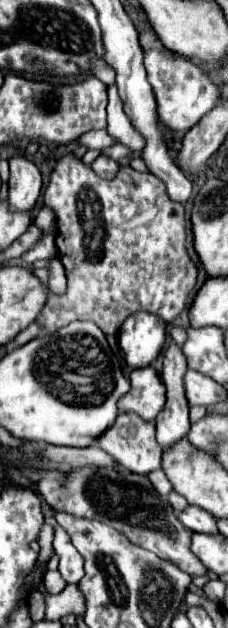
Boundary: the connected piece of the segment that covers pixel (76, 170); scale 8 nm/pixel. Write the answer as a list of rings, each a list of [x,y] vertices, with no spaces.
[[[68,154],[58,160],[50,174],[50,182],[44,190],[44,206],[56,216],[56,248],[66,268],[68,290],[60,296],[48,294],[46,306],[36,318],[42,326],[42,334],[56,332],[74,320],[92,320],[104,334],[116,334],[122,322],[134,312],[150,312],[172,322],[190,304],[198,282],[198,266],[186,250],[184,206],[166,198],[166,190],[162,190],[158,178],[124,166],[114,180],[98,180],[92,168]]]

